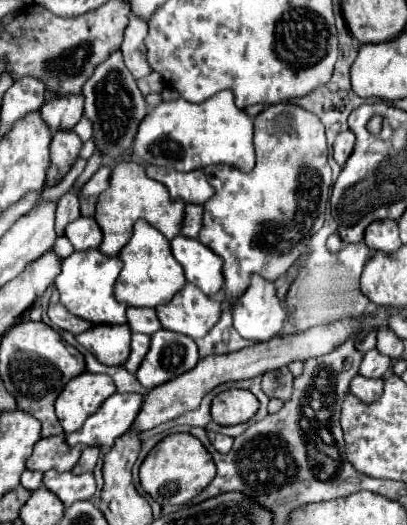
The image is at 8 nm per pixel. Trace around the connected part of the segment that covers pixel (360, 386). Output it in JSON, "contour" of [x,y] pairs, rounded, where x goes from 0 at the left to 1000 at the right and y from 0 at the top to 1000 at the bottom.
{"contour":[[[877,714],[877,718],[862,726],[862,749],[867,749],[872,756],[882,756],[887,764],[912,768],[912,764],[931,760],[936,749],[941,749],[941,722],[907,722],[907,718]]]}

